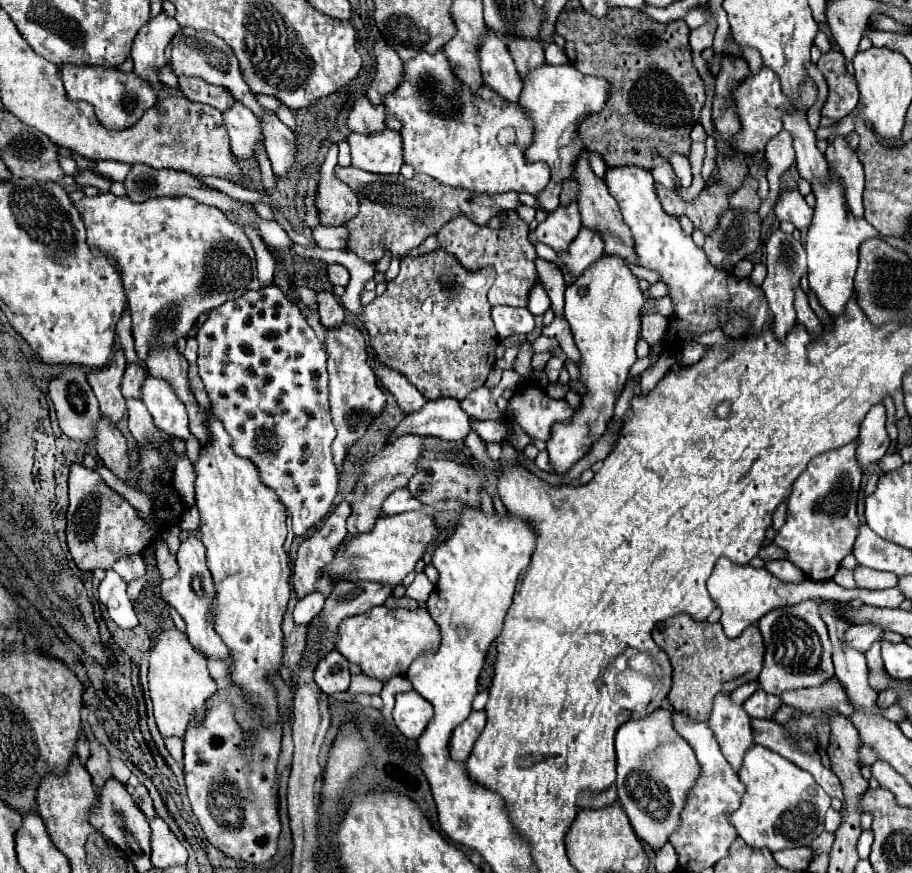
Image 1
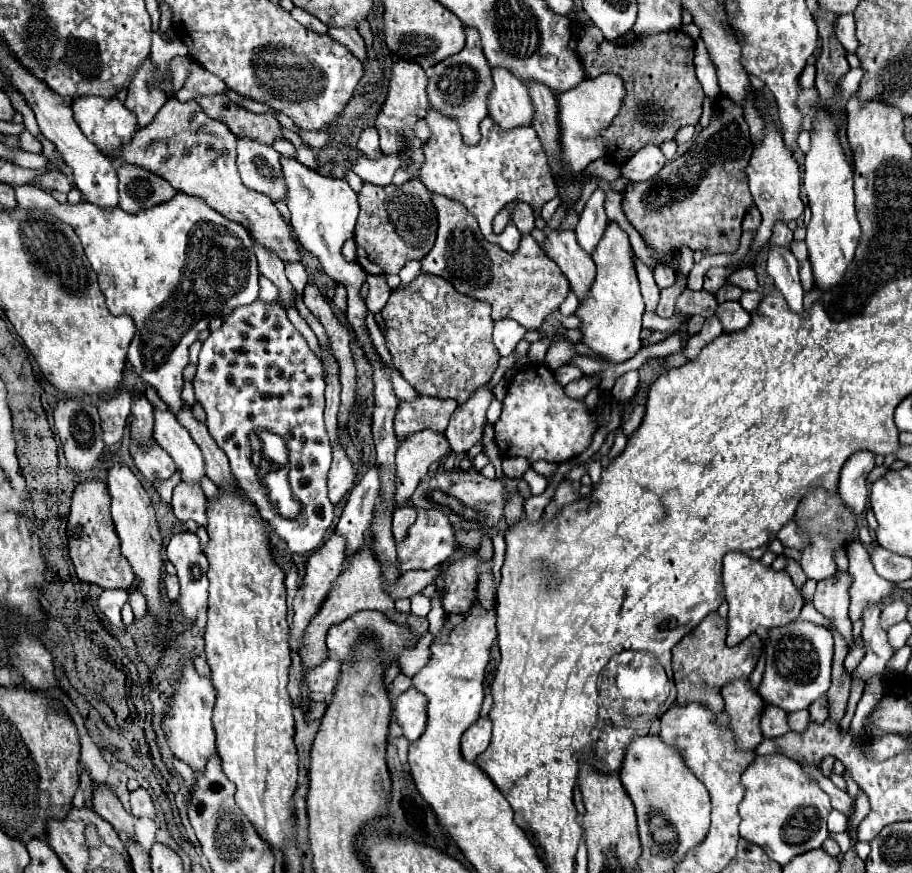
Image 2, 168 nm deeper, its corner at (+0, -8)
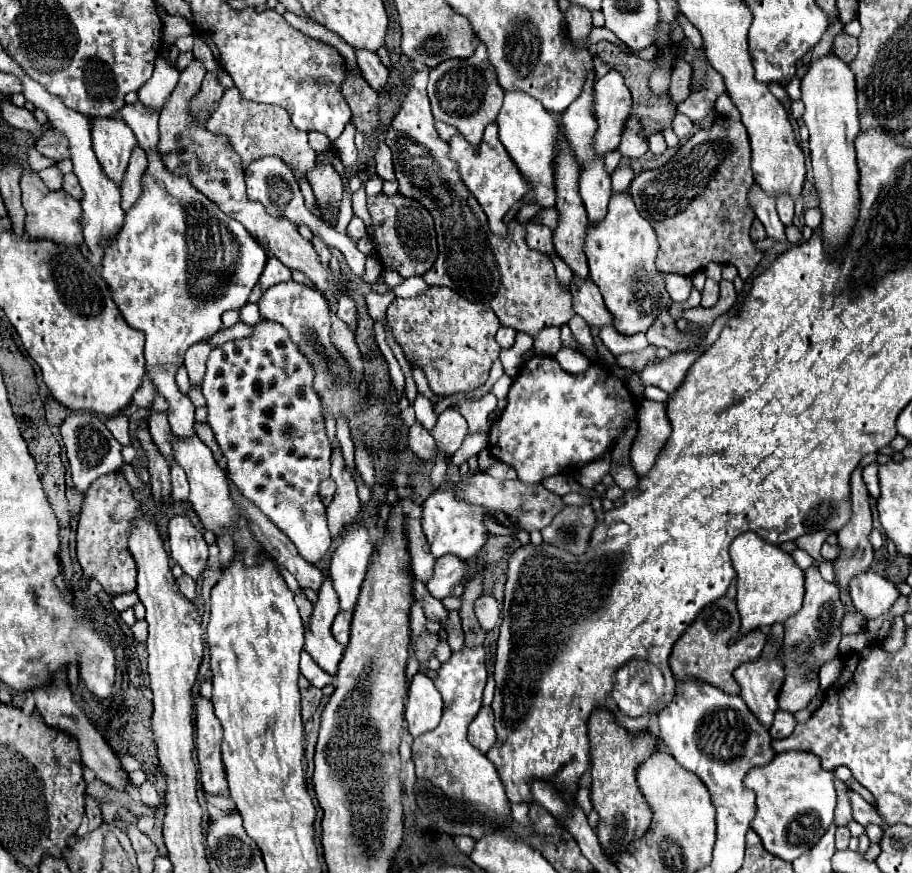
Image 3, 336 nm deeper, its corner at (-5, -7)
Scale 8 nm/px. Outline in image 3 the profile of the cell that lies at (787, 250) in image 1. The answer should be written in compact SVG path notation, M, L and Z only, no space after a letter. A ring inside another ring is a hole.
M780 194L776 198L776 210L778 210L778 216L780 220L790 226L792 224L792 218L794 218L794 200L788 198L788 194Z

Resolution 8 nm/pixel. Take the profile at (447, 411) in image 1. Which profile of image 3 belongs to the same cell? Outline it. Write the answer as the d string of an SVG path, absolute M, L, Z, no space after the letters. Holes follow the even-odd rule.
M354 524L344 532L344 540L338 544L330 564L330 578L340 600L340 612L354 610L372 552L370 532L364 526Z

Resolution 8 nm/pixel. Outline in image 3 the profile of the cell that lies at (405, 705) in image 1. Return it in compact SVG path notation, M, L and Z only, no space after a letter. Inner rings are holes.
M418 672L408 688L408 704L406 704L406 722L410 734L416 738L418 734L430 732L438 726L442 716L442 696L436 690L432 678L424 672Z

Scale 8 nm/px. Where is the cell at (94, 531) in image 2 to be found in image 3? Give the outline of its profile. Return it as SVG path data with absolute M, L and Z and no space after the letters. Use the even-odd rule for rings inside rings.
M122 472L104 474L86 492L78 522L78 562L86 576L96 578L110 596L136 590L136 562L128 550L128 532L134 526L138 500Z

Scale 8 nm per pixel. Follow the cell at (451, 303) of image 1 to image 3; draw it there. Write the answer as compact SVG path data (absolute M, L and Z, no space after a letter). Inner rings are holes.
M430 286L428 292L418 298L410 298L410 300L394 298L392 304L388 306L386 318L392 328L392 334L396 336L398 344L402 346L402 350L406 354L406 358L424 370L434 394L450 396L456 392L472 392L488 380L488 372L500 352L500 346L494 340L494 336L500 328L500 322L488 306L468 302L462 296L458 296L456 292L452 292L450 288Z

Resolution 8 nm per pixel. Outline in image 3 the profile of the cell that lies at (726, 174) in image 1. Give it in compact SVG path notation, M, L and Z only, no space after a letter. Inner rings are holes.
M718 116L710 130L698 130L692 138L680 144L678 152L660 168L640 172L632 184L630 194L638 206L638 212L650 222L658 234L660 250L656 266L660 272L676 272L692 276L704 270L710 262L734 264L742 280L748 280L756 264L762 260L762 252L750 238L750 226L754 212L748 206L748 190L754 184L750 168L750 138L742 122L728 122Z

